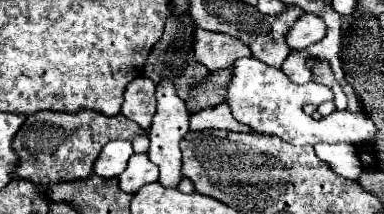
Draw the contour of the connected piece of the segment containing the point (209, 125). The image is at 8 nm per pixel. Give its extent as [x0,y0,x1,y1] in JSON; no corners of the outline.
[190,103,250,131]

